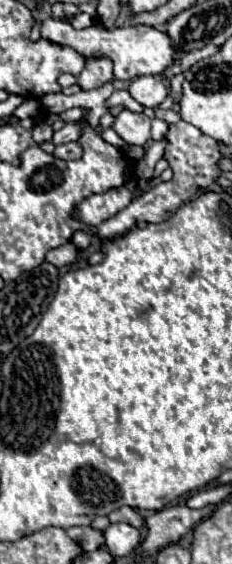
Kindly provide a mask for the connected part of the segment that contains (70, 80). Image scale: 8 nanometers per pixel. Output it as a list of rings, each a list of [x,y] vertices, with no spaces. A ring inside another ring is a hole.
[[[89,58],[85,64],[85,70],[74,77],[65,73],[60,76],[58,82],[61,85],[79,84],[81,90],[93,90],[103,86],[105,82],[109,82],[113,78],[113,64],[109,58]]]

